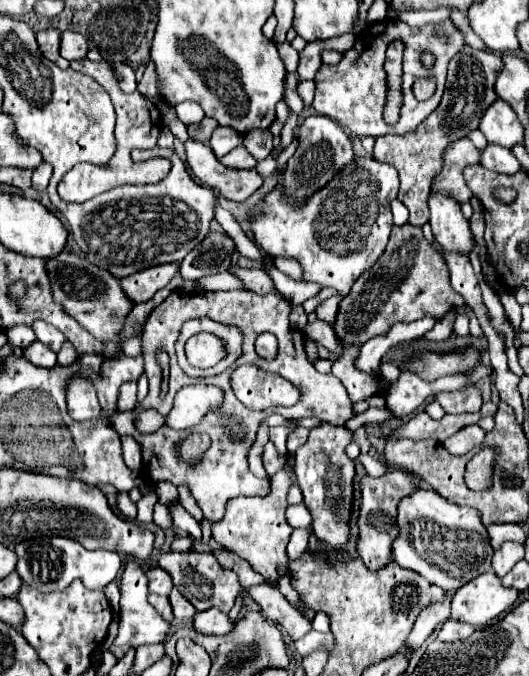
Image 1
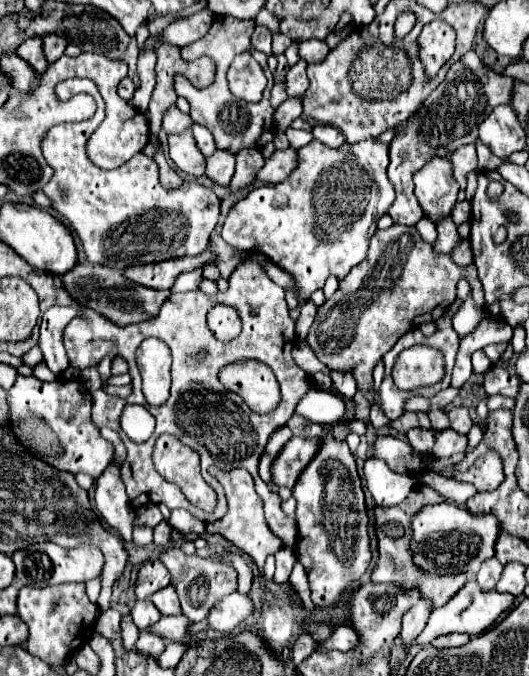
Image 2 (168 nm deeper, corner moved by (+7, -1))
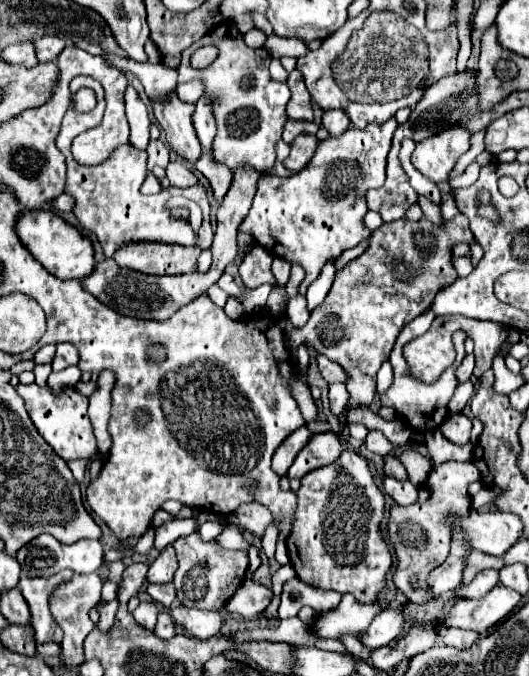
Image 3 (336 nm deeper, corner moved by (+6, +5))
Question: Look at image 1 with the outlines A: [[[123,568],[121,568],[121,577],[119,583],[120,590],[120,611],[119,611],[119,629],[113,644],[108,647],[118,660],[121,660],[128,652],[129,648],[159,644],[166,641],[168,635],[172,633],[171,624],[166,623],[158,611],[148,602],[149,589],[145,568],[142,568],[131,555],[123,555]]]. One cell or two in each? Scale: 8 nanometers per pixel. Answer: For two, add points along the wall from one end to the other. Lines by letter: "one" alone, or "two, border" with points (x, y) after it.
A: one

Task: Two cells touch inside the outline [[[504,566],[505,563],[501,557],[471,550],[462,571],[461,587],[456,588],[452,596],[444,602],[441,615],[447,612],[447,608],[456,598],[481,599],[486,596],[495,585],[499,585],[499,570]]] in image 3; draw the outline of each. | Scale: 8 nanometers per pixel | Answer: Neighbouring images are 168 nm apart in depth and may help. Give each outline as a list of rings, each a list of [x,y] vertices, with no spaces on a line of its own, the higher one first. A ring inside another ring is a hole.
[[[471,550],[471,553],[467,555],[467,560],[465,560],[461,586],[470,584],[478,571],[490,568],[500,570],[500,568],[504,566],[505,563],[501,557],[494,557],[480,551]]]
[[[490,568],[478,571],[470,584],[456,588],[456,590],[453,591],[452,596],[444,602],[441,615],[447,612],[447,608],[451,606],[451,602],[456,600],[456,598],[481,599],[481,597],[486,596],[495,585],[499,585],[498,569]]]

